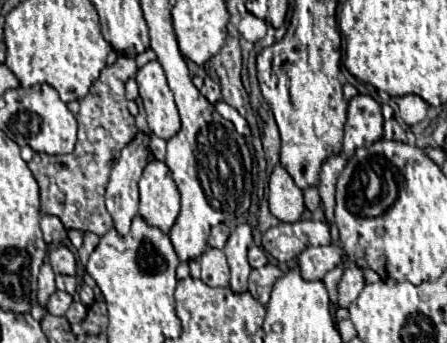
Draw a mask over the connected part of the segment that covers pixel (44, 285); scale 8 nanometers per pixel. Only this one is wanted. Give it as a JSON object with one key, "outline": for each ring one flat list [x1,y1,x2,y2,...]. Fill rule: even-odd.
{"outline":[[43,262,41,272,39,272,39,294,37,294,39,304,45,306,47,300,49,300,49,296,51,296,55,290,57,290,57,288,55,288,55,274,53,274,53,268,51,268,49,262]]}

